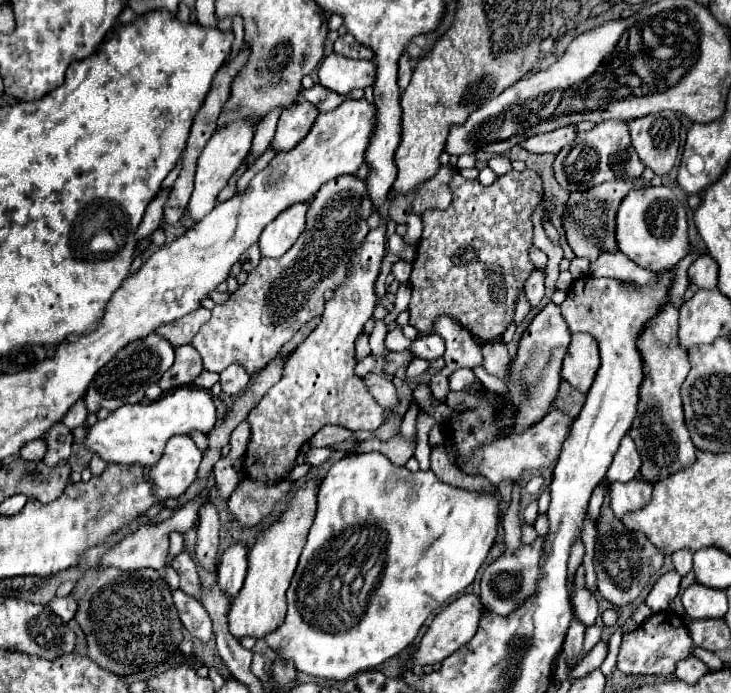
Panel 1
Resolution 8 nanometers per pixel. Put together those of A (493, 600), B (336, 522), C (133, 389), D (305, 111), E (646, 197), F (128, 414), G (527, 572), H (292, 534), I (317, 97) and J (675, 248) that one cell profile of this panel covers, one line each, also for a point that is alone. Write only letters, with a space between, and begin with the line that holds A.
A G
B
C
D
E J
F
H
I

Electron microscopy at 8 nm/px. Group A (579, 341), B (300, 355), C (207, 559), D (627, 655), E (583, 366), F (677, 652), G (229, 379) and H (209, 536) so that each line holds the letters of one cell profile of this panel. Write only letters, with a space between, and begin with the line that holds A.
A E
B
C H
D F
G

